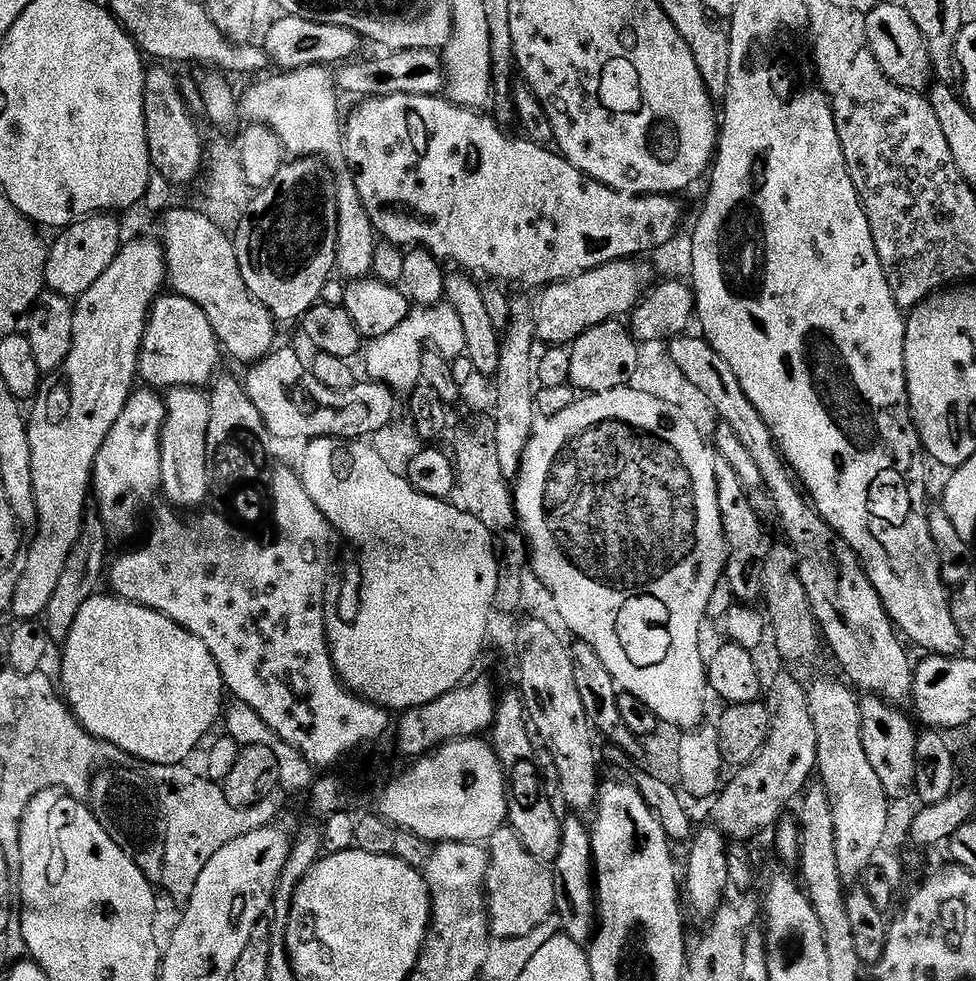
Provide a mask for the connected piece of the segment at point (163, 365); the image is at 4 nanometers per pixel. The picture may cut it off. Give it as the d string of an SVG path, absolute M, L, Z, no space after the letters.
M161 294L157 296L156 303L153 304L152 310L148 314L148 325L144 331L142 346L140 347L140 371L138 376L141 381L145 380L145 382L148 383L145 385L151 386L156 390L171 390L173 388L199 389L201 386L204 386L200 384L205 384L205 386L211 385L218 369L220 368L218 367L220 364L220 356L222 357L222 345L220 339L214 334L214 326L210 326L210 318L206 318L206 314L196 305L196 303L194 303L193 300L187 300L186 297L175 294Z

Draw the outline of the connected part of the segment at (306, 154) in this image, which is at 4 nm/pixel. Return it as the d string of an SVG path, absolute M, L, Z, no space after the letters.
M315 64L305 68L281 71L280 76L260 80L239 97L245 121L261 124L280 140L281 149L292 158L321 158L339 149L342 144L342 112L333 73Z

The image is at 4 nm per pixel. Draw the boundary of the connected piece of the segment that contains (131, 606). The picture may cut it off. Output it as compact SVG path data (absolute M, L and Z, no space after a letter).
M97 594L95 596L91 596L91 598L88 599L86 606L82 606L82 610L78 610L78 618L74 618L74 626L70 626L70 634L62 642L62 648L64 648L64 657L62 657L60 660L60 680L58 676L58 684L62 689L63 699L66 701L72 715L76 717L76 721L79 722L80 725L82 725L83 728L85 728L86 731L89 732L89 734L97 741L105 740L106 743L113 744L113 746L116 747L118 751L125 752L126 755L133 756L133 758L136 760L145 760L145 762L148 763L148 766L155 766L157 764L184 764L185 761L188 760L186 759L187 756L190 755L191 752L194 751L195 748L203 742L204 735L206 735L207 732L215 726L216 719L218 719L218 721L221 719L222 709L226 704L226 699L224 700L224 696L226 697L226 689L224 687L224 679L222 678L222 674L218 670L218 662L214 662L214 654L210 654L210 650L206 650L206 642L202 642L202 638L198 638L194 634L190 634L182 626L178 626L176 623L174 623L173 620L169 618L169 616L163 616L163 614L160 612L155 612L146 606L135 604L129 600L121 600L120 597L115 594L107 595L108 596Z

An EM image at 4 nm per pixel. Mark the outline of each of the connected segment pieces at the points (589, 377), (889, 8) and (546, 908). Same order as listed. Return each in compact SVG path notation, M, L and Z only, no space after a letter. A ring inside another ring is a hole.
M608 320L605 324L587 328L577 340L572 341L569 374L572 388L584 394L609 392L625 387L631 381L638 366L638 344L631 331L622 325L620 320Z
M882 2L865 15L865 43L884 76L900 88L920 92L929 85L932 55L926 37L916 28L913 18L901 3Z
M494 835L486 842L488 877L484 883L486 911L491 935L498 940L523 940L535 928L553 919L558 908L555 875L545 870L515 838ZM524 876L532 876L527 880ZM552 911L554 913L552 913Z

